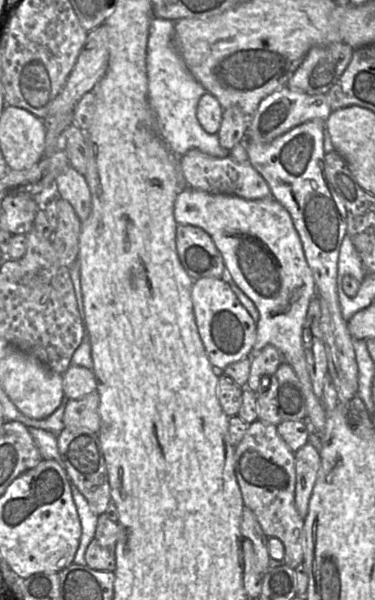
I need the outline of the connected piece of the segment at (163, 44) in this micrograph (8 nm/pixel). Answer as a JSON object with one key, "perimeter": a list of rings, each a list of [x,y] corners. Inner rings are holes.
{"perimeter":[[[156,17],[151,19],[146,69],[149,105],[155,113],[158,134],[171,152],[181,157],[195,148],[216,158],[229,156],[230,151],[220,145],[218,135],[207,133],[197,119],[198,101],[207,90],[188,70],[174,45],[174,21]]]}

